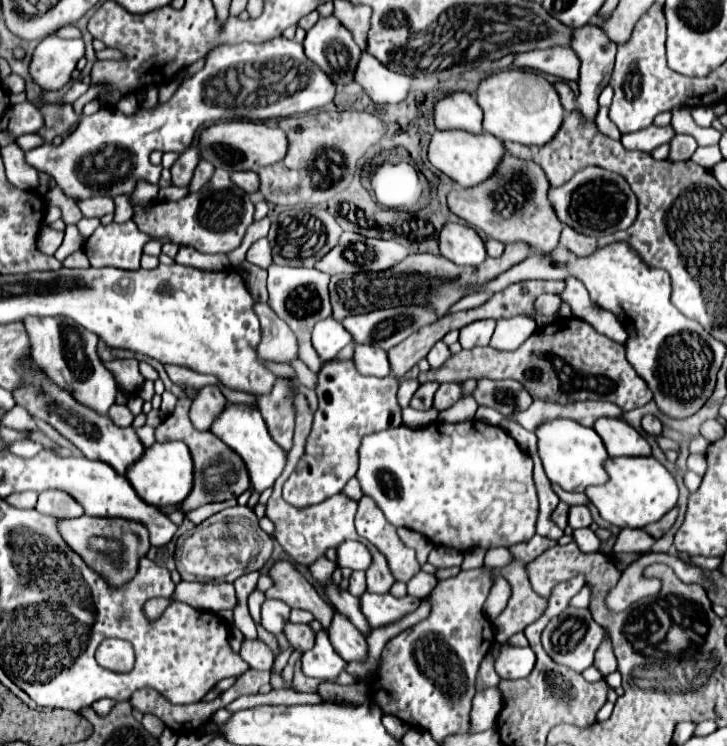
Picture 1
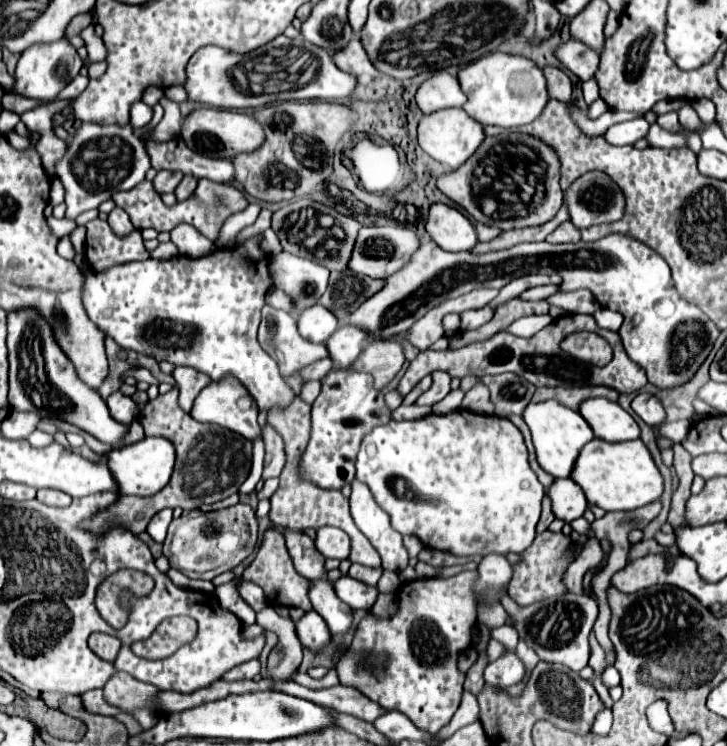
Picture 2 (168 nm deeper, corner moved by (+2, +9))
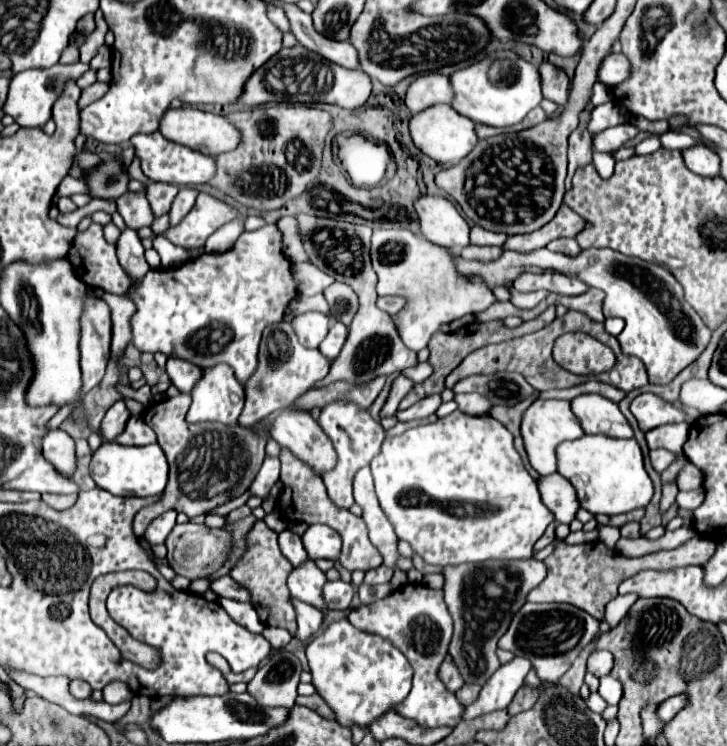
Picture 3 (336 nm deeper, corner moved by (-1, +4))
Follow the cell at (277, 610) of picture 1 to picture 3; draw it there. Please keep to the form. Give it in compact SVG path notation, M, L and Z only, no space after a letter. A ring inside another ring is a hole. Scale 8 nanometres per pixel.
M230 576L216 578L212 582L212 590L218 596L224 596L224 598L232 598L232 600L240 600L240 602L250 602L250 592L244 590L244 586L236 584L236 580L232 580Z

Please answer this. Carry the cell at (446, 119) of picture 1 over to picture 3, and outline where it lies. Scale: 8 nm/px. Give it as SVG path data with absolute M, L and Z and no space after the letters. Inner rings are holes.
M428 74L416 78L406 94L406 106L412 114L422 112L424 108L436 104L450 104L452 102L452 86L450 80L442 74Z

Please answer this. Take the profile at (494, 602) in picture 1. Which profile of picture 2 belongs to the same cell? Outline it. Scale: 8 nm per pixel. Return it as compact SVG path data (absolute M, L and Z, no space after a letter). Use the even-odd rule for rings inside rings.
M508 585L505 587L501 605L505 607L507 617L511 617L513 627L519 633L519 639L523 639L539 655L541 661L561 663L571 671L581 671L587 665L589 653L591 653L589 633L597 619L597 601L587 593L583 595L565 593L559 597L551 597L551 599L521 607L509 597L507 589Z

